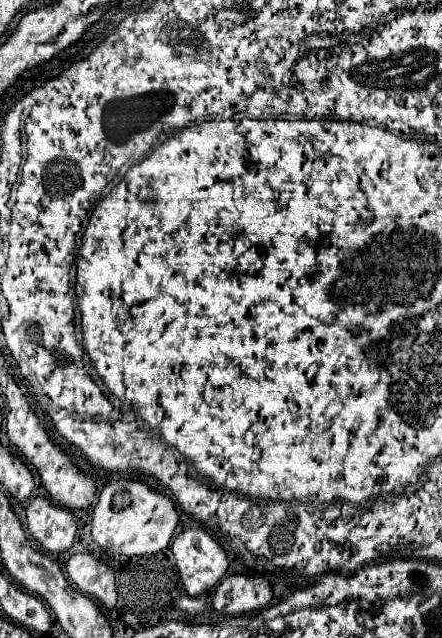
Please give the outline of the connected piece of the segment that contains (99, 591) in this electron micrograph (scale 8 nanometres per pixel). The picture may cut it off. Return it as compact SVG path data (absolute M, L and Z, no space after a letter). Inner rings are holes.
M74 553L66 563L66 571L80 591L100 599L106 609L116 605L114 571L106 563L94 559L90 553Z

